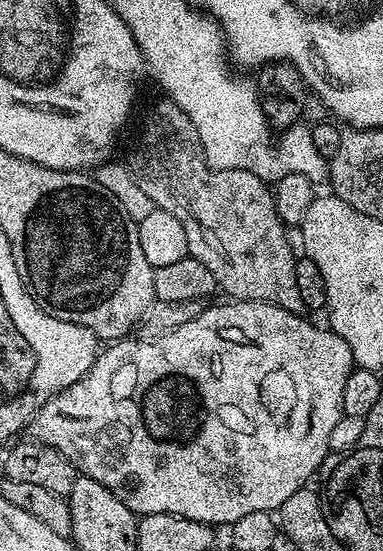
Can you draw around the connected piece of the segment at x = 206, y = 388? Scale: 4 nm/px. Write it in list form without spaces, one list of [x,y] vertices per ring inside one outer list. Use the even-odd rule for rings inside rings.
[[[233,299],[225,302],[227,305],[214,305],[203,308],[200,315],[196,315],[196,319],[192,319],[192,323],[184,323],[184,327],[176,327],[172,331],[168,331],[164,335],[160,335],[160,339],[152,339],[151,341],[140,341],[137,339],[119,339],[113,343],[107,344],[105,348],[95,357],[92,367],[84,376],[72,383],[72,387],[68,387],[64,391],[60,391],[52,399],[48,399],[48,403],[44,403],[44,407],[40,407],[40,411],[30,420],[28,433],[33,440],[44,443],[48,447],[52,447],[56,451],[60,451],[60,455],[64,455],[64,459],[68,459],[68,463],[72,463],[74,468],[78,470],[83,477],[91,477],[96,479],[96,483],[100,483],[104,487],[108,487],[108,491],[112,491],[112,495],[116,495],[116,499],[120,499],[120,503],[124,503],[124,507],[128,507],[136,515],[147,517],[148,515],[160,515],[167,513],[168,515],[176,515],[184,519],[192,519],[196,523],[204,523],[211,527],[219,527],[225,525],[231,527],[236,524],[238,519],[243,519],[244,515],[252,512],[266,512],[278,510],[284,503],[284,499],[288,499],[288,495],[292,495],[295,491],[307,488],[306,481],[315,476],[321,469],[323,461],[326,460],[330,453],[328,447],[328,438],[332,435],[333,428],[336,423],[340,423],[340,419],[344,416],[342,412],[342,404],[344,403],[344,383],[348,383],[348,375],[355,369],[354,360],[352,359],[352,347],[348,347],[348,343],[344,343],[344,339],[340,339],[340,335],[336,335],[333,329],[318,325],[313,325],[307,318],[300,313],[292,311],[284,311],[284,307],[276,307],[272,303],[264,303],[263,301],[235,301]]]

